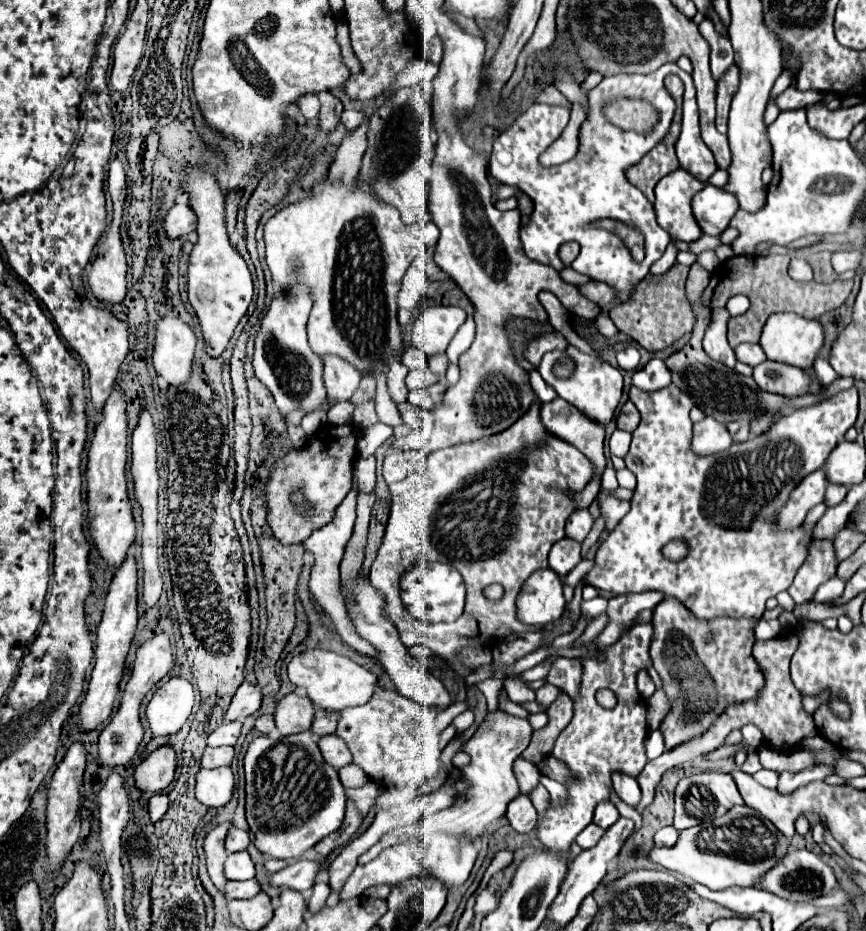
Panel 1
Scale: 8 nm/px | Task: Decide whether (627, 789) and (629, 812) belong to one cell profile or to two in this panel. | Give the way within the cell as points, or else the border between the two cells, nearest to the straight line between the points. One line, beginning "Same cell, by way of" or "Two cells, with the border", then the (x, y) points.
Two cells, with the border (611, 786), (614, 787), (616, 793), (619, 795), (622, 801), (636, 808)

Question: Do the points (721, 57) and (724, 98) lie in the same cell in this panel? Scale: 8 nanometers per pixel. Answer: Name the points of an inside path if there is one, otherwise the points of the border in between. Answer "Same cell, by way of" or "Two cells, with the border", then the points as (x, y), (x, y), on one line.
Two cells, with the border (717, 82), (720, 80), (720, 77), (733, 64), (735, 64)

